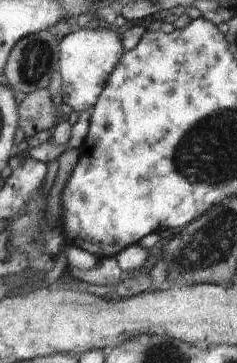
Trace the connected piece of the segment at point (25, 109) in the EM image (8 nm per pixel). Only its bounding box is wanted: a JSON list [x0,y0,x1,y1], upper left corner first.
[19,88,59,137]

